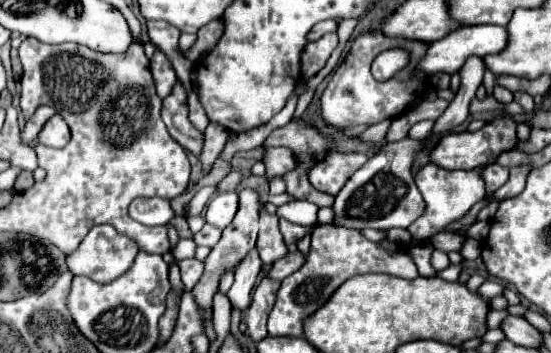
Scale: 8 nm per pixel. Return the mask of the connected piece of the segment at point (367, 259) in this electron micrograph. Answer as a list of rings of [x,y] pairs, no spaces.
[[[317,225],[311,237],[311,251],[307,255],[305,265],[285,277],[281,289],[277,291],[277,301],[273,311],[269,313],[269,335],[289,335],[303,337],[303,321],[311,313],[315,313],[325,301],[353,275],[361,273],[387,273],[403,279],[415,279],[417,267],[407,249],[387,251],[379,243],[365,239],[355,229],[333,227],[333,225]]]

